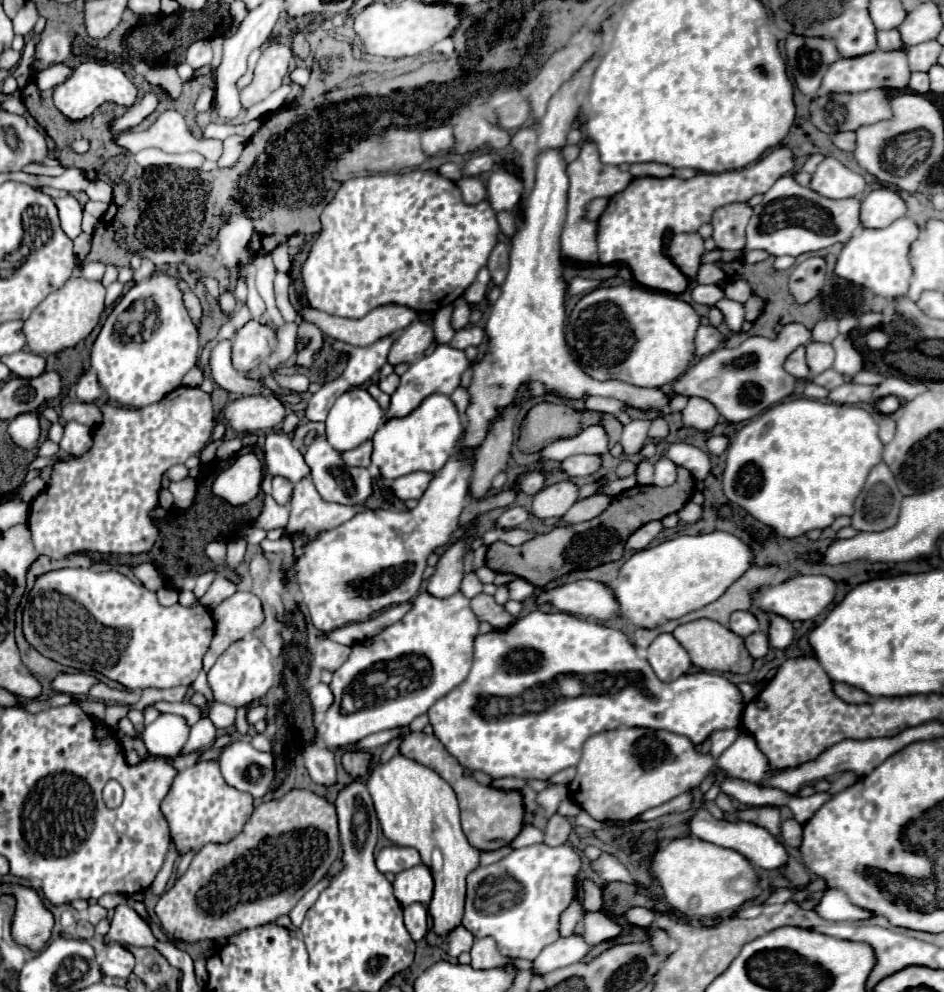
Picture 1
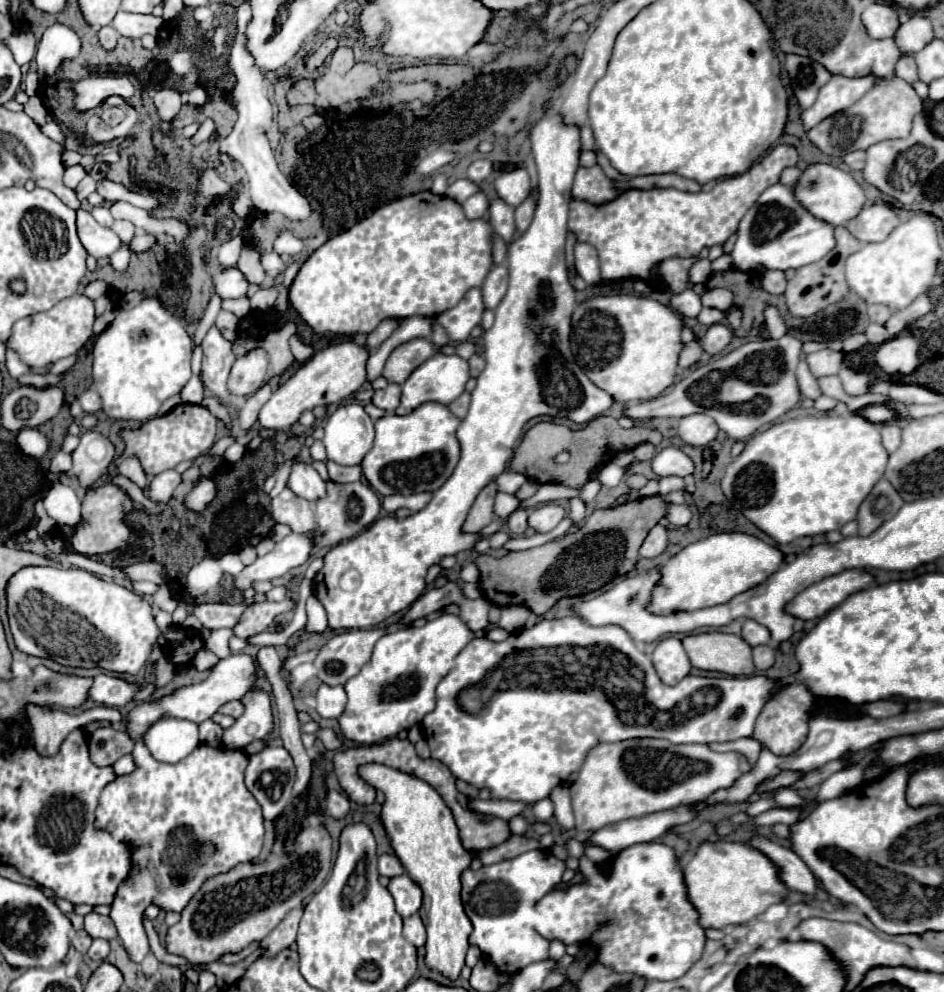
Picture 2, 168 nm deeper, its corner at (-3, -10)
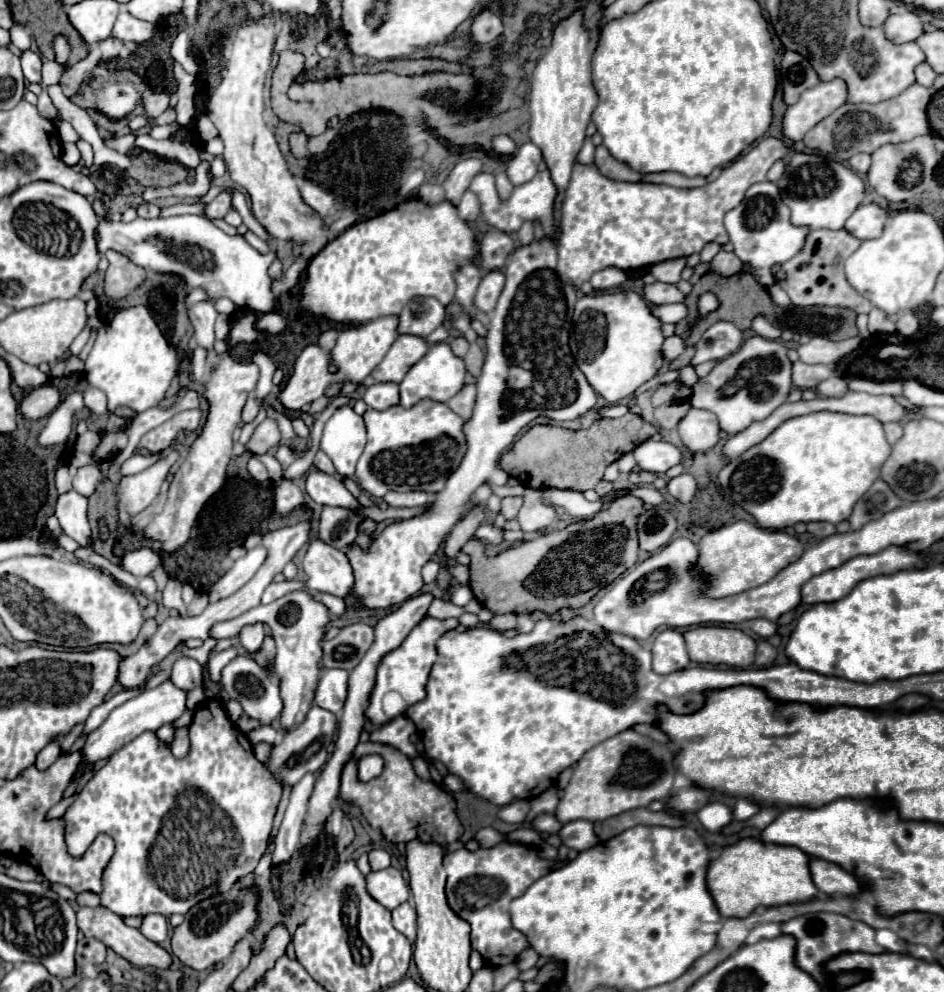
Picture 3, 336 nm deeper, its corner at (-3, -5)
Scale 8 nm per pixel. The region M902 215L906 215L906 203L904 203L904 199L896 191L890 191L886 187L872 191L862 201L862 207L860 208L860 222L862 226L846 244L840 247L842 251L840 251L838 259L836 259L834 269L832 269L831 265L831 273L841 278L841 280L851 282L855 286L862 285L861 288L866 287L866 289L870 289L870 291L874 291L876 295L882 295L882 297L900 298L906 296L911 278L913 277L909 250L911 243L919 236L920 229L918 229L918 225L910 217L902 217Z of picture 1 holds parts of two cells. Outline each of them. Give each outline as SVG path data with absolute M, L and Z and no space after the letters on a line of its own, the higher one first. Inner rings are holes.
M886 187L872 191L860 208L860 222L865 228L889 227L902 215L906 215L904 199Z
M900 217L889 227L880 229L860 226L852 238L840 247L842 251L834 269L831 265L831 273L855 286L862 285L861 288L866 287L882 297L904 297L913 277L909 250L919 233L918 225L910 217Z

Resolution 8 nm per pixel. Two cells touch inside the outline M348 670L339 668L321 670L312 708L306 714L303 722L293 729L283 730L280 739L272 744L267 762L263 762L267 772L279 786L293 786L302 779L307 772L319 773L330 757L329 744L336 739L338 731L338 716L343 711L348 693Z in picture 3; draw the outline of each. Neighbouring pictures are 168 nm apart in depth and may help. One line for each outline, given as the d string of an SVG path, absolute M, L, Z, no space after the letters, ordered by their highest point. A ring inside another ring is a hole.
M339 668L321 670L313 704L332 712L336 717L341 715L348 693L348 670Z
M312 705L312 708L306 714L303 722L295 725L293 729L283 730L280 739L272 744L269 750L269 758L267 762L263 762L267 772L279 786L293 786L302 779L307 772L319 773L328 762L330 757L329 744L336 739L336 731L338 731L338 717L332 712L318 708Z

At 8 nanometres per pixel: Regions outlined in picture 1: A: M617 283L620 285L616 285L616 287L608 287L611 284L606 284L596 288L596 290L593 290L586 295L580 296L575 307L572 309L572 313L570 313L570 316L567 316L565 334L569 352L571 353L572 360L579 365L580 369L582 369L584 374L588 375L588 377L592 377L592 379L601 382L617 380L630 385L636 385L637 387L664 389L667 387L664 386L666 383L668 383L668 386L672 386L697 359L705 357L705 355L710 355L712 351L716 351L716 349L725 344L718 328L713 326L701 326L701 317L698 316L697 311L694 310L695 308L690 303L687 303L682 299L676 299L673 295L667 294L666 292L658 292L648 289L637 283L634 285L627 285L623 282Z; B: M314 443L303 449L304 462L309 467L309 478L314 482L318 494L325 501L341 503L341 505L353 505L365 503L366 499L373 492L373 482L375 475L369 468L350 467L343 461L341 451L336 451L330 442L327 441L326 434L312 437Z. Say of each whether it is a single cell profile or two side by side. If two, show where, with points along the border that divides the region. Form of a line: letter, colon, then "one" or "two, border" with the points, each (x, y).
A: two, border (701, 326), (696, 330), (694, 337), (694, 352), (698, 358)
B: one

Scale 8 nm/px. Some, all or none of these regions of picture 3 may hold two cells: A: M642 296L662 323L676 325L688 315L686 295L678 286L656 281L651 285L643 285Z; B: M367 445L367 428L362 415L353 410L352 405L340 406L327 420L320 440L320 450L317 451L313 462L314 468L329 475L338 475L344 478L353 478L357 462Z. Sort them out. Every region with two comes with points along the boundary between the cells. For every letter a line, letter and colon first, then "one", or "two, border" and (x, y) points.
A: two, border (684, 303), (667, 303), (651, 305)
B: two, border (320, 450), (331, 460), (336, 474)

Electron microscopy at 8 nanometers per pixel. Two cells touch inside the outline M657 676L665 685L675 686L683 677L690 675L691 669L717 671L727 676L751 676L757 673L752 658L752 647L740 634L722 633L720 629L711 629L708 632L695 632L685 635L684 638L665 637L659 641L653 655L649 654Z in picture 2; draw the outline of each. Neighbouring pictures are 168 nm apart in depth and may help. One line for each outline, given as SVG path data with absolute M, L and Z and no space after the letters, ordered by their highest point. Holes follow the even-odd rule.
M711 629L685 635L682 642L692 668L717 671L733 677L748 677L757 673L752 647L740 634Z
M665 637L659 641L653 655L649 654L657 676L665 685L675 686L683 677L690 675L692 665L683 648L683 642L677 637Z

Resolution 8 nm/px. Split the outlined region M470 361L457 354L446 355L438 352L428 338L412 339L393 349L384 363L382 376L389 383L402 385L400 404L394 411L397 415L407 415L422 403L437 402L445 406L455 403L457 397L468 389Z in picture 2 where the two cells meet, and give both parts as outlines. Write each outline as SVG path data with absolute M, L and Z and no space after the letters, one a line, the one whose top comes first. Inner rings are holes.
M428 338L412 339L406 341L393 349L391 355L384 363L382 376L389 383L402 385L408 379L412 371L415 371L419 365L427 361L438 349Z
M436 352L422 365L419 365L415 371L412 371L408 379L402 383L402 394L400 404L394 411L397 415L407 415L422 403L437 402L445 406L455 403L457 397L468 389L465 386L469 379L470 361L465 360L457 354L446 355L445 353Z

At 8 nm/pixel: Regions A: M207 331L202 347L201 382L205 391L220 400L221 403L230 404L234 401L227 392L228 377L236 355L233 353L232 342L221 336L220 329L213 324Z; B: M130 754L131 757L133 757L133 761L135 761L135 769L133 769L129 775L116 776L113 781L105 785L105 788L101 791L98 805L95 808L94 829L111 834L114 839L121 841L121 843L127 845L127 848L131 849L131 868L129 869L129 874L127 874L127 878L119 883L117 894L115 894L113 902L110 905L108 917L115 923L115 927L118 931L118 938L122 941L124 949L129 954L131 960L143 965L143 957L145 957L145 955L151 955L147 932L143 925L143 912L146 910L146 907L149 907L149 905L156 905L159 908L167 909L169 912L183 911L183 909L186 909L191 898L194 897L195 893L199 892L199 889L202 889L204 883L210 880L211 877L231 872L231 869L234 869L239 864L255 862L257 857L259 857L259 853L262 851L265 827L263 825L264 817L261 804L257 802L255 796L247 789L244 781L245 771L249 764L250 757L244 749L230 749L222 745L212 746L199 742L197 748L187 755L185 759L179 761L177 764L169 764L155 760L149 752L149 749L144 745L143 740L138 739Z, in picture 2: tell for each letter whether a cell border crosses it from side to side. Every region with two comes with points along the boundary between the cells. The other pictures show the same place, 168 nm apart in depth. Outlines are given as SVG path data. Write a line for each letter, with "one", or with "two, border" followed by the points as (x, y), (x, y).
A: one
B: one

